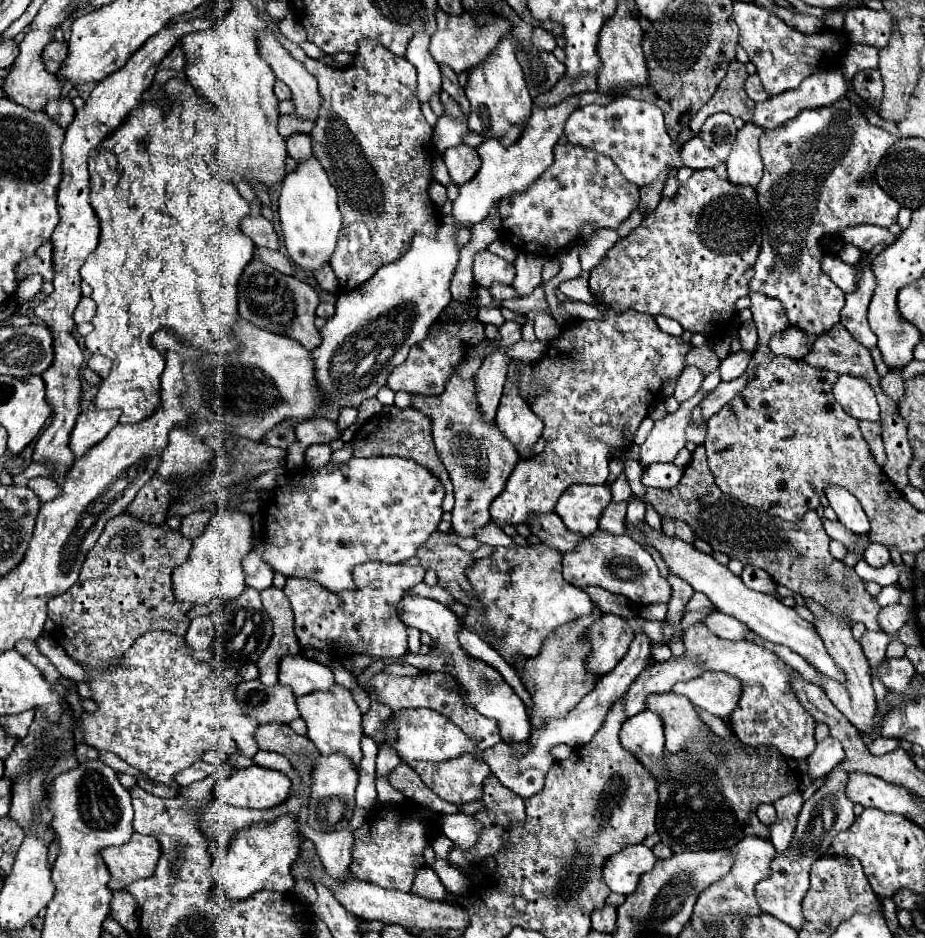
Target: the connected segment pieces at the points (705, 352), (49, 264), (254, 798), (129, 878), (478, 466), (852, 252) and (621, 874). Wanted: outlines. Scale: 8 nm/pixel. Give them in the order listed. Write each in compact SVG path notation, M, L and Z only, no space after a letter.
M703 345L703 347L691 347L689 349L689 353L687 353L687 357L685 357L685 365L687 367L697 367L703 375L709 375L709 373L713 373L719 365L721 365L721 361L719 361L719 357L715 355L715 351L711 349L711 347L707 347L707 345Z
M45 243L45 247L37 249L37 255L33 255L33 259L25 259L25 263L21 263L21 279L25 279L27 275L39 273L45 281L53 281L53 247L51 243Z
M251 765L233 771L213 787L213 797L249 809L271 809L285 803L291 795L291 779L275 769Z
M133 833L133 839L121 847L107 847L101 851L111 873L109 887L113 891L125 889L137 879L151 877L161 857L161 843L153 835Z
M453 375L445 387L443 395L437 397L417 397L413 403L419 411L429 413L433 419L433 439L435 449L451 475L455 487L455 507L453 507L453 531L465 539L475 537L479 527L485 527L491 521L489 505L505 489L505 483L515 469L519 455L513 451L513 445L495 429L487 425L477 411L477 399L473 395L473 379L461 381Z
M845 243L843 249L839 251L839 257L841 257L845 263L849 263L849 265L857 265L857 263L863 259L863 255L865 255L863 249L859 249L859 247L855 247L855 245L849 245L849 243Z
M639 843L627 847L625 851L619 851L619 855L609 857L609 863L603 871L603 879L611 891L629 895L637 889L641 873L647 873L655 865L655 861L657 859L647 845Z

